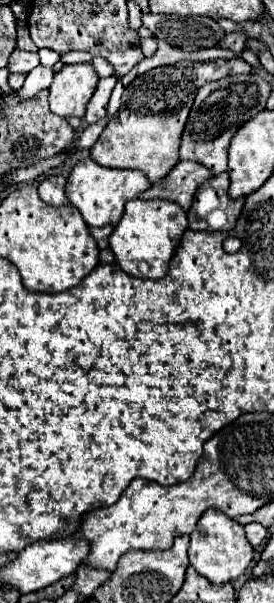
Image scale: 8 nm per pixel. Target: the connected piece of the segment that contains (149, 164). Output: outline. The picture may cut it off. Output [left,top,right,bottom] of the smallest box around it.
[89,58,253,182]

